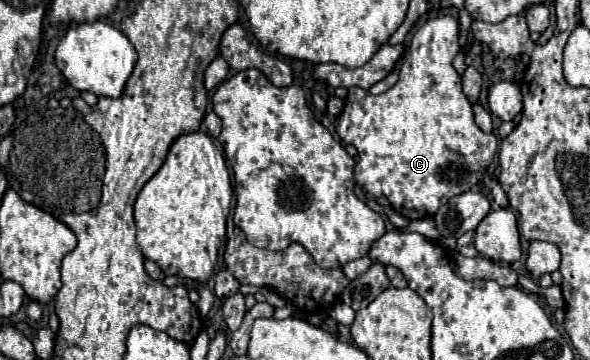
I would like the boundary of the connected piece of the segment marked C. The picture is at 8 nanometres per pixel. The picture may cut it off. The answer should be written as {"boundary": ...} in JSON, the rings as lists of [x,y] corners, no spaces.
{"boundary":[[[451,16],[427,20],[413,36],[403,58],[399,80],[387,92],[373,96],[361,88],[349,88],[345,108],[337,116],[337,134],[359,152],[353,180],[371,196],[385,196],[407,220],[433,216],[449,198],[471,190],[497,152],[495,134],[485,134],[473,120],[473,108],[461,90],[461,76],[451,66],[459,52],[459,22]]]}

